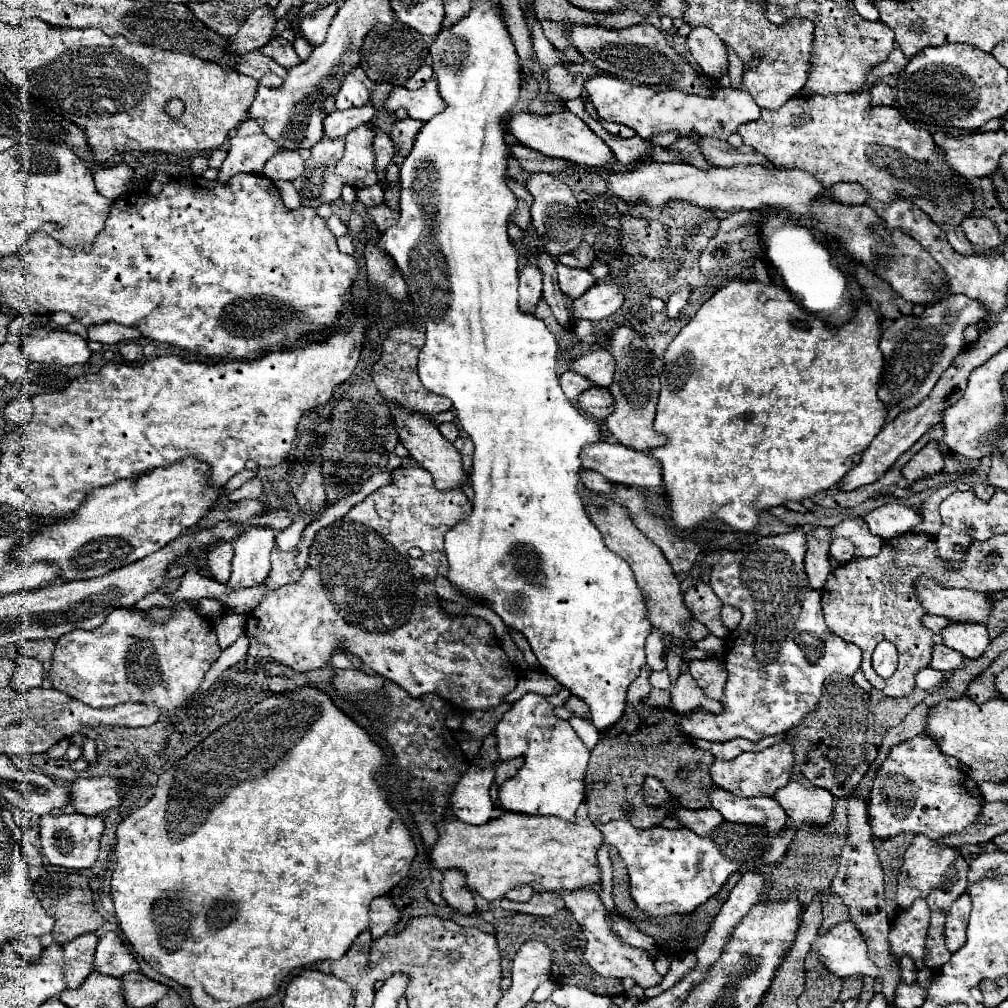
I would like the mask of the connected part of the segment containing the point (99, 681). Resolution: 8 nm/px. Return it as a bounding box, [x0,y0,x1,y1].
[48,602,220,714]

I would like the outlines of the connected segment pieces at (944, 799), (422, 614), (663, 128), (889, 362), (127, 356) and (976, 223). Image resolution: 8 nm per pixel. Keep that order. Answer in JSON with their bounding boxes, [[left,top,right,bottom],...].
[[866,734,984,840],[246,466,518,712],[586,74,760,140],[878,296,986,412],[120,342,144,362],[961,217,1000,251]]

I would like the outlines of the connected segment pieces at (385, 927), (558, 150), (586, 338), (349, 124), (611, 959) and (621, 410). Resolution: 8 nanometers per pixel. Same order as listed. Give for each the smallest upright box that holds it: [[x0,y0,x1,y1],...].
[[370,896,400,938],[508,110,616,168],[574,320,596,344],[324,104,376,140],[558,888,662,990],[606,324,666,452]]

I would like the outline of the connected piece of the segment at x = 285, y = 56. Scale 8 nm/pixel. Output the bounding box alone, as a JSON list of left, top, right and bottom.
[260,36,300,68]

